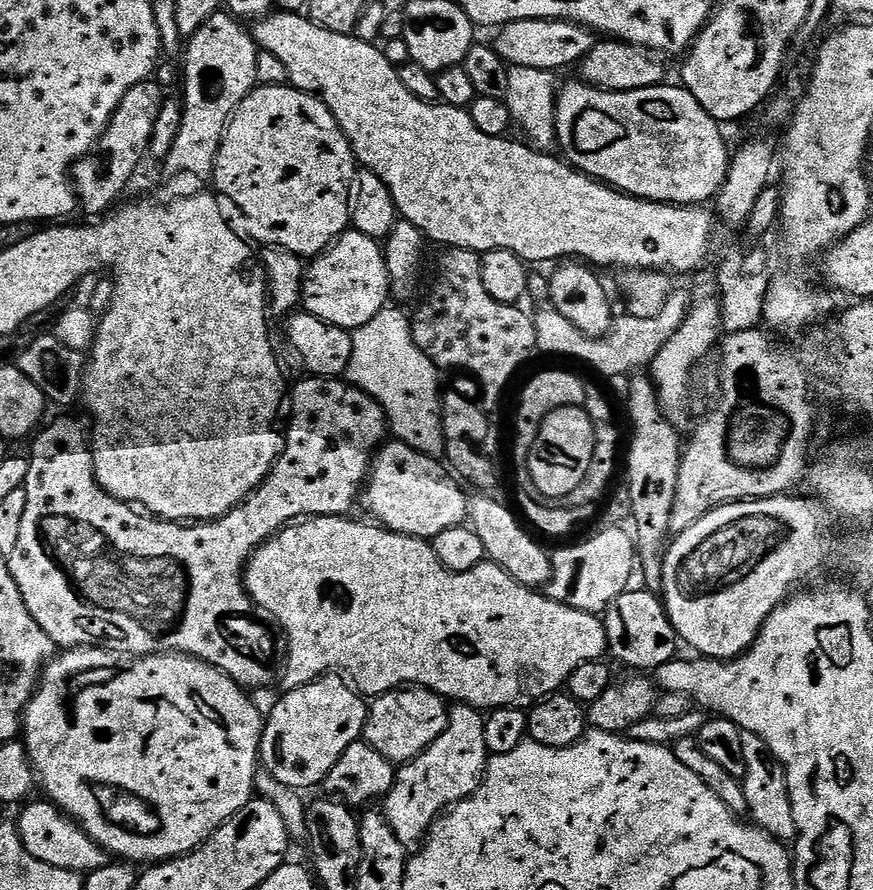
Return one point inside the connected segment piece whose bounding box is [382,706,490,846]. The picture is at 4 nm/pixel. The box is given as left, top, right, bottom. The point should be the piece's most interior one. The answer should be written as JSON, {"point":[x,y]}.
{"point":[451,769]}

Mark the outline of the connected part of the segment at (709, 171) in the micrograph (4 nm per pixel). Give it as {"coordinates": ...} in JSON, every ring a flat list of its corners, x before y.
{"coordinates":[[575,82,559,89,555,99,555,132,558,141,559,151,563,159,585,176,590,176,600,183,615,188,617,192,626,192,629,196,636,196,639,200,652,200,656,204,678,204,681,206,704,206,709,203,724,185,724,179,728,173,728,162,730,159,730,147,720,137,721,125,711,116,702,110,698,98,690,94,683,86,671,88,668,82,657,84,655,88,643,88,642,90,630,90,629,92,603,92,601,88,594,88,591,84]]}

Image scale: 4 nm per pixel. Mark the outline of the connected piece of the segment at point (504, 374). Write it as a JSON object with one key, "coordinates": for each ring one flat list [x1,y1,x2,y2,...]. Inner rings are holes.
{"coordinates":[[454,248,443,254,445,256,440,260,436,281,432,284,432,297,416,313,411,313,412,337,418,350,422,350,422,354,426,354,426,358,430,358,437,369,453,368,456,372,469,372,476,376,477,382,484,387,483,407,491,410,499,402,512,375,527,362,531,352,537,351,536,322,531,315,528,317,523,312,523,307,499,304,494,298,490,298,490,294,486,294,486,285,482,282,481,253]]}

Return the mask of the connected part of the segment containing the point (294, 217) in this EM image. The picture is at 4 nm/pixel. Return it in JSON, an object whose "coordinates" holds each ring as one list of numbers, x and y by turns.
{"coordinates":[[257,86,236,107,236,111,232,113,232,119,228,121,228,127,225,128,220,141,220,155,216,160,216,168,211,173,211,179,214,181,214,185,216,184,217,189,215,188,215,191,225,201,227,201,226,199,233,200,244,211,244,216,248,219,248,228,252,231,253,237,251,236,251,239,253,241,261,240,262,243,268,244,269,249,285,248,287,252,293,252,295,256,301,258,315,258,327,250,341,234,349,231,350,205,354,200,354,181,357,175,358,161,355,152,352,150,352,143,344,137,344,131,340,129,340,124,334,118,331,110,324,105,319,95,302,92,300,89,291,86,282,88]]}

